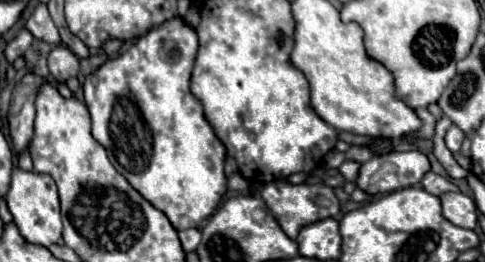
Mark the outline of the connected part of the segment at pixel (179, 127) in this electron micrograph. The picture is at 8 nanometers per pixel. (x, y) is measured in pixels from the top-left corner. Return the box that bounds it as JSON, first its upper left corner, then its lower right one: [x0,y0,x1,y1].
[84,18,228,232]

